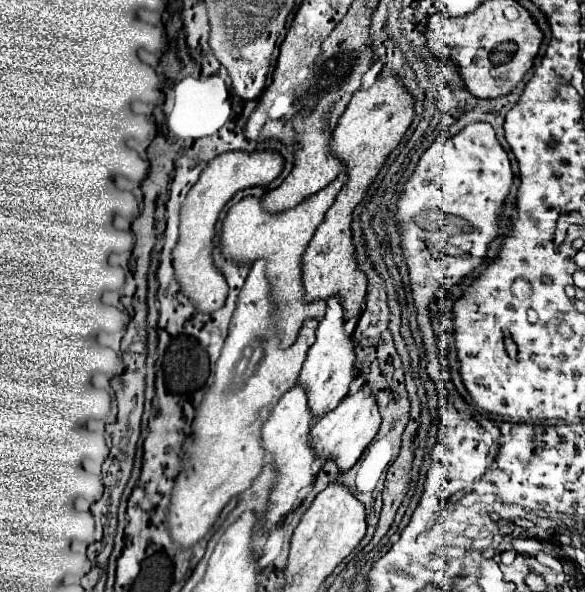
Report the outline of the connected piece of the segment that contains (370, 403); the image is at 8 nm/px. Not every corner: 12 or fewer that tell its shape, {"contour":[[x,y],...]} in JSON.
{"contour":[[362,387],[312,425],[316,457],[348,471],[370,445],[380,411]]}

